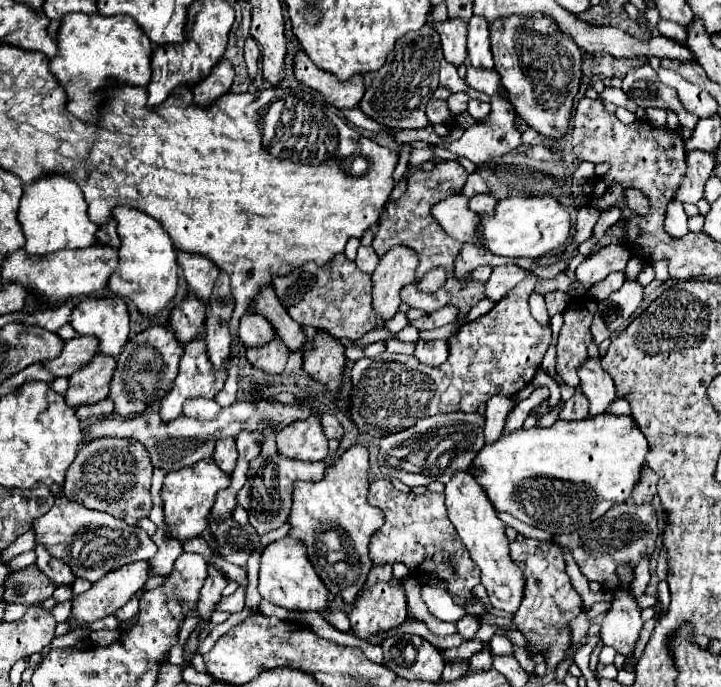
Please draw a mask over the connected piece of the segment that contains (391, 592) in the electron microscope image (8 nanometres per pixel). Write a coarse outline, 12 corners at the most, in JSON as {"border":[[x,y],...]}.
{"border":[[402,580],[376,582],[356,600],[358,638],[406,620]]}

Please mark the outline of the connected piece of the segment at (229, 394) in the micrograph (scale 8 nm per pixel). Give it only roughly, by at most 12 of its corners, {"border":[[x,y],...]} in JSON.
{"border":[[238,356],[230,358],[228,380],[214,398],[222,408],[236,402]]}

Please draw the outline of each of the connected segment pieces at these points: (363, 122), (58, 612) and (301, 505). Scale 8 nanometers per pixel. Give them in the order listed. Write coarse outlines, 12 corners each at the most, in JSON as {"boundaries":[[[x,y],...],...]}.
{"boundaries":[[[360,108],[342,110],[348,122],[370,132],[384,132],[386,128],[370,120]],[[60,602],[52,608],[56,622],[64,622],[70,616],[70,604]],[[368,450],[296,482],[290,536],[352,604],[384,512],[368,504]]]}

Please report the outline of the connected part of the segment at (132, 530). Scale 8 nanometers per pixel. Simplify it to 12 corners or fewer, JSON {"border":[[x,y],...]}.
{"border":[[56,498],[38,544],[92,584],[158,550],[142,528]]}

